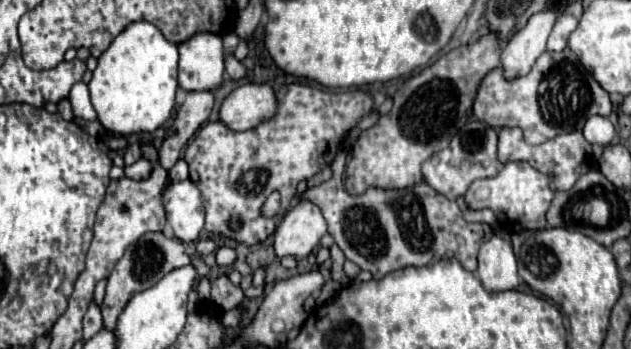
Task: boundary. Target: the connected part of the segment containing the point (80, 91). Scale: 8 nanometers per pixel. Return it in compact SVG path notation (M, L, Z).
M77 82L77 86L73 86L73 90L69 94L69 102L71 102L77 118L83 118L83 120L95 120L97 118L93 106L91 106L89 88L85 82Z

